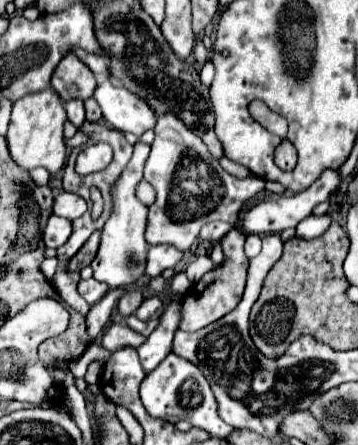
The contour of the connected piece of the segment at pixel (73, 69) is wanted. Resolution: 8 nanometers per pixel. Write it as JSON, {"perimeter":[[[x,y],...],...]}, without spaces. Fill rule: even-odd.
{"perimeter":[[[68,53],[52,73],[52,89],[60,95],[62,101],[84,101],[92,97],[96,89],[96,79],[92,71],[74,53]]]}

